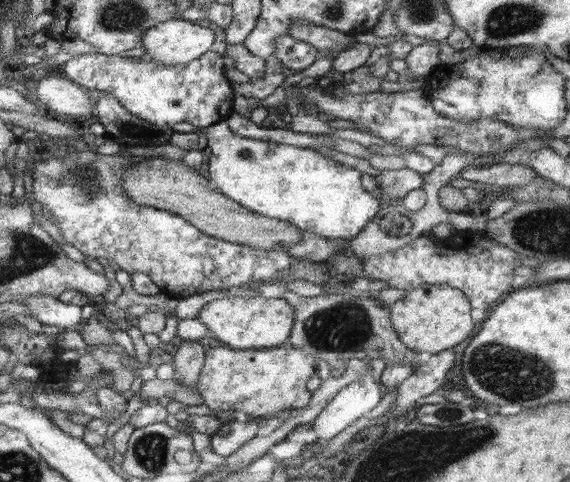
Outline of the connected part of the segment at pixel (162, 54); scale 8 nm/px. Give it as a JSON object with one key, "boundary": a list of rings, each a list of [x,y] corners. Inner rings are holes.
{"boundary":[[[185,19],[164,21],[142,37],[145,58],[163,65],[189,64],[205,55],[215,43],[213,27]]]}

